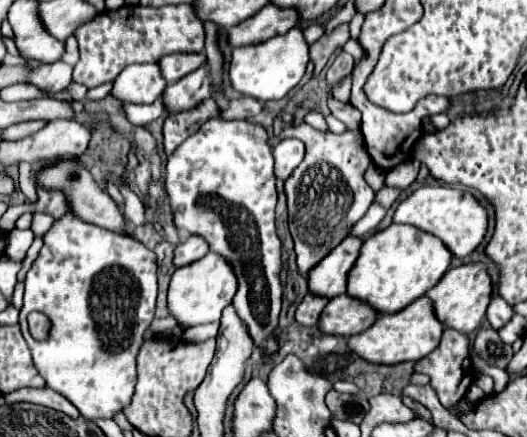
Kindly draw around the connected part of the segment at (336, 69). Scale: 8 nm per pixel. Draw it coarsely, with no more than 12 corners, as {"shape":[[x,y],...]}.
{"shape":[[339,52],[326,78],[336,84],[353,68],[353,58]]}

